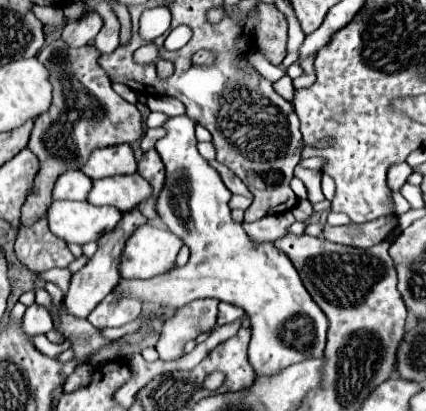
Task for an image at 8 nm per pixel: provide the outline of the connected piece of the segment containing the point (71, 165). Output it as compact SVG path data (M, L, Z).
M61 39L45 45L37 55L37 59L49 67L53 103L47 113L35 119L27 145L39 157L41 169L35 177L35 191L23 205L21 225L33 225L37 219L47 215L49 203L53 201L51 191L61 173L85 165L95 149L133 143L143 135L139 109L113 91L109 75L105 75L103 67L99 65L99 57L101 53L95 49L95 45L71 49Z

